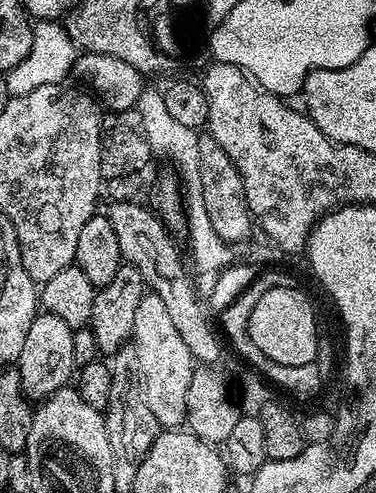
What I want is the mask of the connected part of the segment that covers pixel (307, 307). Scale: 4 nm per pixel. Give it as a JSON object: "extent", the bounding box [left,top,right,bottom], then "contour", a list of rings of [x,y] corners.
{"extent":[248,287,320,367],"contour":[[[274,287],[274,291],[266,291],[266,295],[258,299],[254,311],[250,311],[248,320],[248,334],[254,347],[258,347],[262,355],[274,359],[274,363],[282,363],[286,367],[313,364],[320,349],[320,337],[316,334],[316,309],[302,289]]]}

